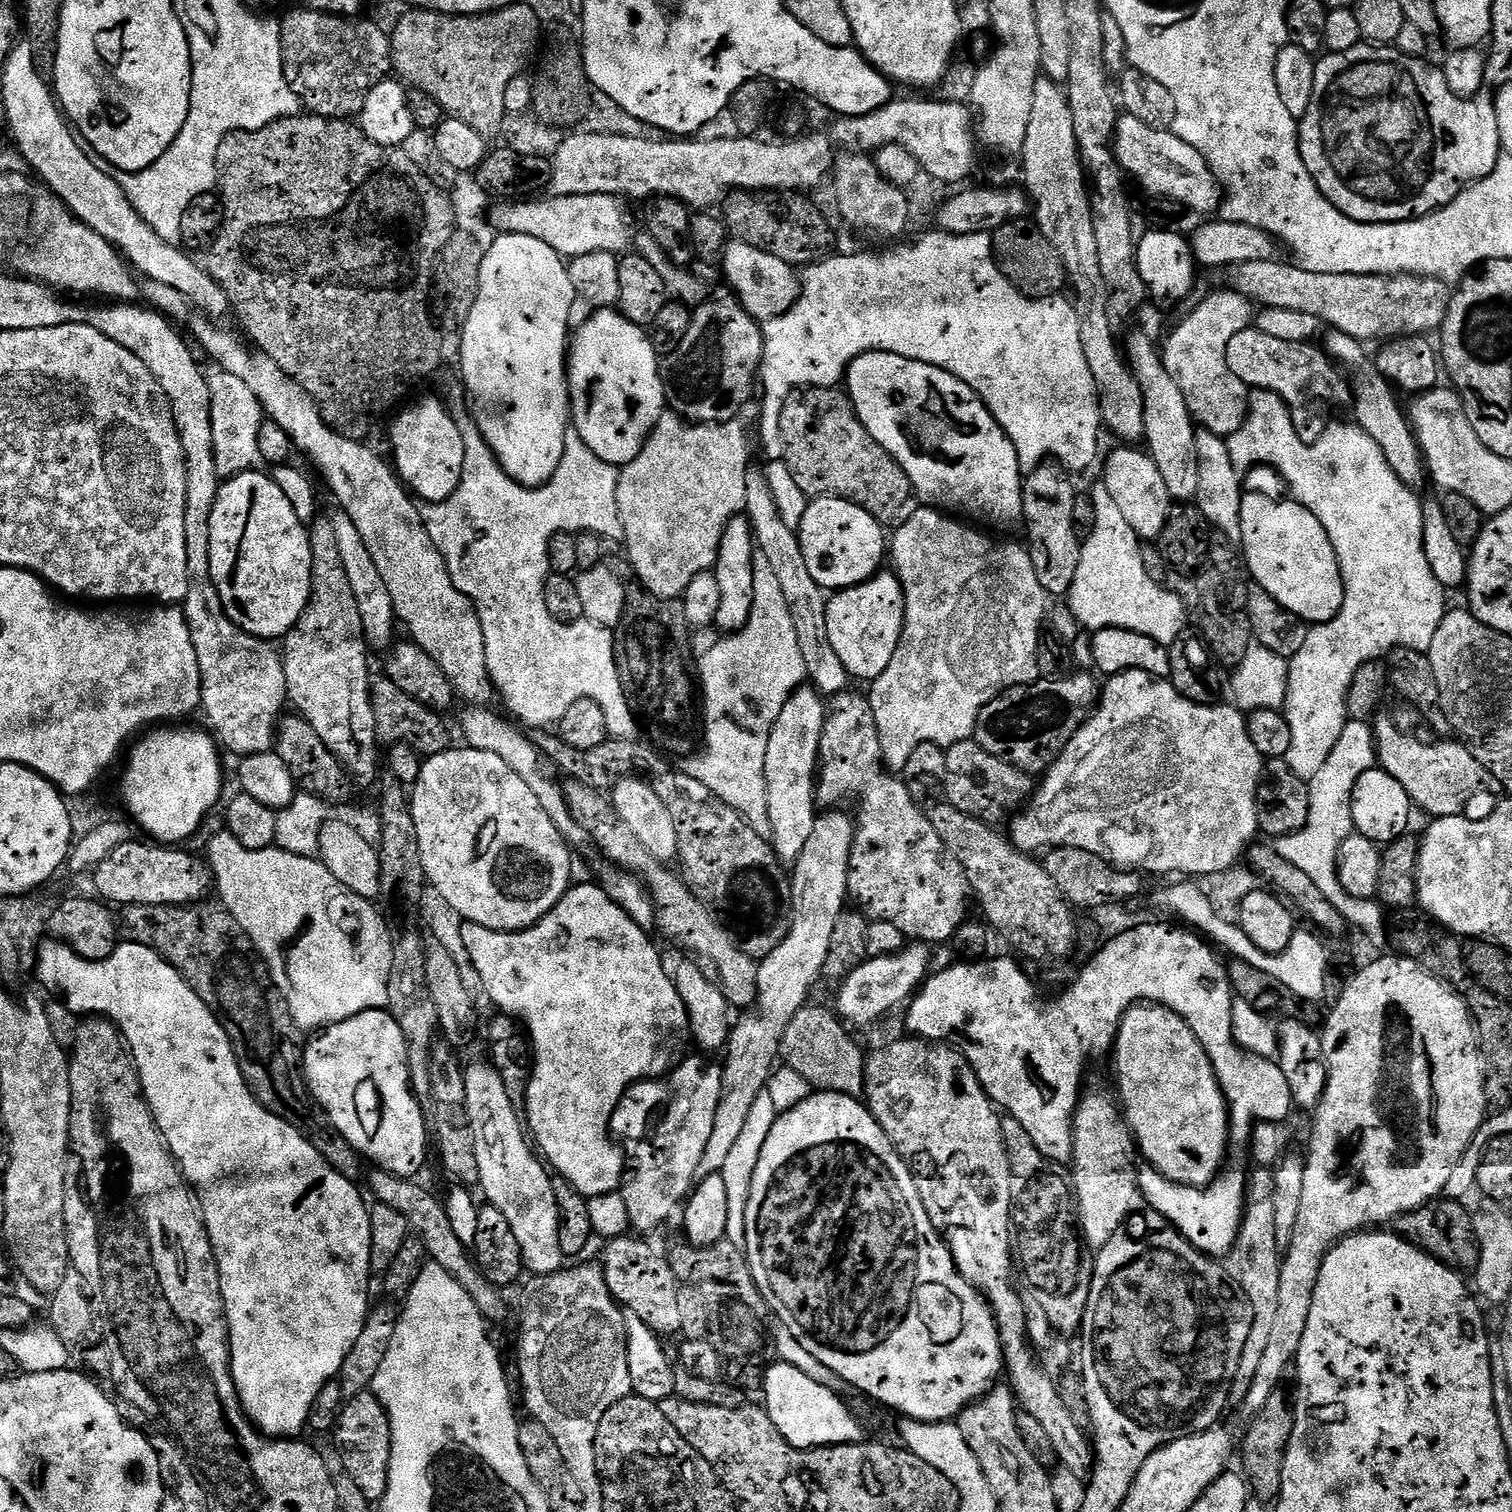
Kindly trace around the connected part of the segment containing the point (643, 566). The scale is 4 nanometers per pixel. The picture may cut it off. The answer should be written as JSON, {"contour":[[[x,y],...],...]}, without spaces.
{"contour":[[[666,410],[658,418],[654,430],[648,435],[647,442],[642,446],[638,458],[634,462],[623,465],[622,474],[618,478],[618,510],[624,517],[624,539],[623,547],[628,547],[626,559],[632,566],[635,579],[653,596],[669,602],[674,598],[683,597],[686,586],[698,578],[698,574],[715,569],[718,550],[722,542],[722,534],[730,521],[741,515],[746,509],[746,478],[750,471],[748,465],[748,436],[740,422],[729,422],[727,424],[693,424],[677,416],[675,412]]]}

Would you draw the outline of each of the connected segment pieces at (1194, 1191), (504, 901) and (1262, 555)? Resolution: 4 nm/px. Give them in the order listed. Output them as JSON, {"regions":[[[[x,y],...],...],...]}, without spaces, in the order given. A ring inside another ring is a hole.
{"regions":[[[[1151,1166],[1138,1172],[1138,1191],[1153,1212],[1162,1214],[1185,1236],[1198,1251],[1213,1258],[1227,1257],[1240,1238],[1240,1223],[1244,1221],[1246,1193],[1250,1183],[1240,1168],[1221,1171],[1207,1188],[1191,1188],[1188,1184],[1175,1184]]],[[[467,746],[449,747],[447,752],[440,752],[437,756],[427,757],[421,766],[420,777],[410,788],[410,803],[412,805],[412,817],[414,826],[418,834],[418,846],[422,854],[422,866],[427,883],[446,901],[450,902],[454,910],[463,917],[467,923],[486,926],[490,930],[499,932],[519,932],[521,928],[529,928],[532,924],[537,924],[550,909],[564,897],[570,885],[573,883],[571,878],[571,862],[573,853],[570,845],[560,831],[554,826],[550,814],[542,810],[542,802],[534,798],[534,790],[522,782],[522,778],[498,754],[490,754],[486,750],[478,750]]],[[[1245,491],[1242,498],[1242,514],[1240,515],[1240,539],[1244,544],[1242,560],[1246,565],[1246,572],[1255,583],[1270,594],[1286,610],[1290,610],[1298,618],[1302,618],[1309,625],[1330,622],[1342,610],[1344,601],[1344,583],[1338,566],[1338,558],[1326,530],[1322,530],[1322,522],[1306,510],[1306,506],[1297,504],[1291,498],[1275,500],[1272,496],[1263,496],[1260,492]]]]}

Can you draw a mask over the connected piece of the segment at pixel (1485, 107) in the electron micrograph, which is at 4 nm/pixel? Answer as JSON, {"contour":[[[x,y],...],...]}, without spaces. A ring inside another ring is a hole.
{"contour":[[[1361,42],[1345,52],[1328,52],[1316,60],[1314,94],[1310,98],[1310,106],[1306,110],[1306,114],[1298,121],[1302,162],[1306,162],[1306,170],[1310,170],[1320,193],[1337,210],[1352,220],[1363,224],[1397,224],[1403,220],[1415,220],[1422,216],[1428,216],[1431,212],[1446,207],[1468,185],[1474,184],[1478,180],[1484,180],[1492,173],[1502,154],[1495,103],[1491,99],[1465,98],[1456,95],[1448,89],[1443,71],[1439,67],[1431,68],[1426,61],[1427,59],[1415,56],[1403,56],[1392,46],[1373,46],[1368,42]]]}

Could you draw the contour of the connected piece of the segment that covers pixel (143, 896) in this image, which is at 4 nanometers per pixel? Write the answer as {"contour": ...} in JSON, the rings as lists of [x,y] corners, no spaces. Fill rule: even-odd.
{"contour":[[[139,838],[128,840],[106,862],[94,870],[95,895],[109,905],[145,904],[146,906],[187,906],[209,899],[208,891],[214,888],[212,870],[207,859],[191,856],[180,846],[165,846],[159,842],[143,844]]]}

